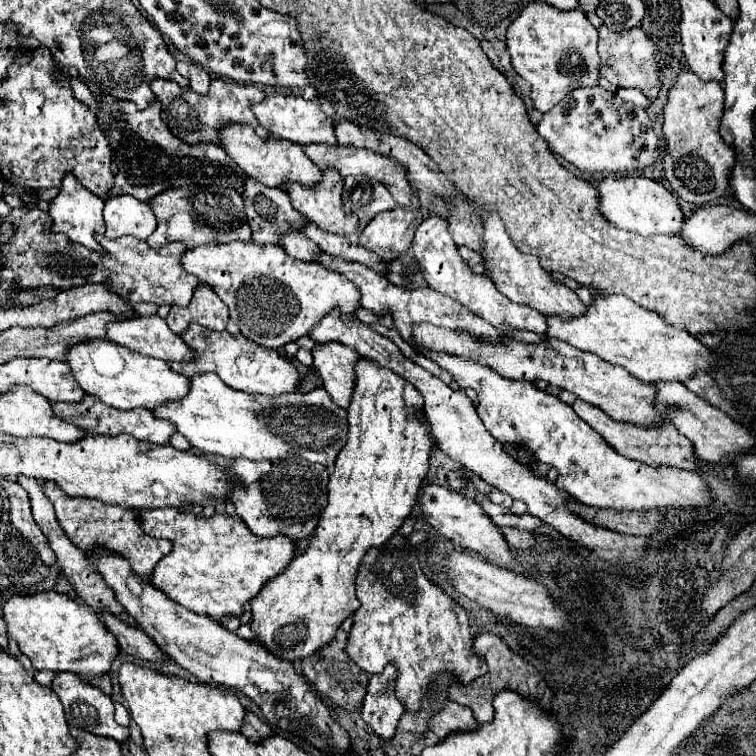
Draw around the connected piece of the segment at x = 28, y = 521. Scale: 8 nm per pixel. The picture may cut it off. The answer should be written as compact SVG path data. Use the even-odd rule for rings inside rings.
M1 481L1 487L9 493L9 501L11 501L11 523L15 525L15 529L33 543L33 547L37 549L41 561L49 567L57 567L57 557L53 553L53 549L47 545L45 535L41 533L41 529L35 525L33 515L31 515L31 505L29 505L29 497L25 493L25 489L15 483L15 481Z

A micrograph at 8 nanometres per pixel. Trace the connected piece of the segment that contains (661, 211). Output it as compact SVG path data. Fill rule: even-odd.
M609 175L593 185L599 193L599 211L611 225L639 235L675 235L681 229L685 215L675 197L661 183L641 175Z

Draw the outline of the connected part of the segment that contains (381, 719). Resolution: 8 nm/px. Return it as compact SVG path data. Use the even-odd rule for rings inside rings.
M387 665L383 673L371 675L361 709L363 719L383 739L391 739L395 735L399 717L405 711L403 703L395 695L395 681L397 681L395 665Z

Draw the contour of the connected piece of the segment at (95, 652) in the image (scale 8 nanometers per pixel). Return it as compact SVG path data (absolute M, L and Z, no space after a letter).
M63 593L13 595L3 603L3 619L7 623L7 635L17 641L21 653L31 659L35 669L71 671L89 683L91 677L107 673L119 653L117 639L103 627L97 613Z

